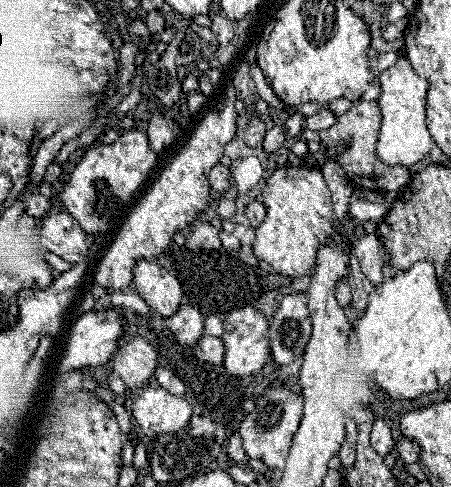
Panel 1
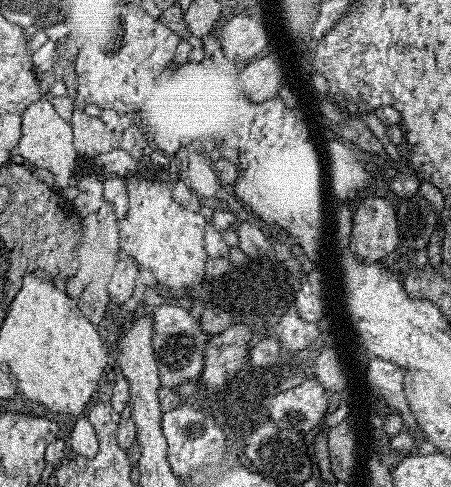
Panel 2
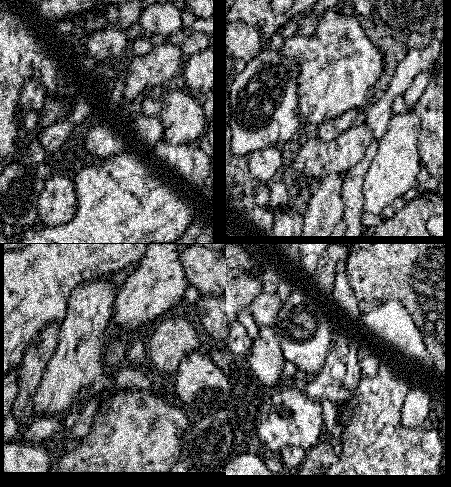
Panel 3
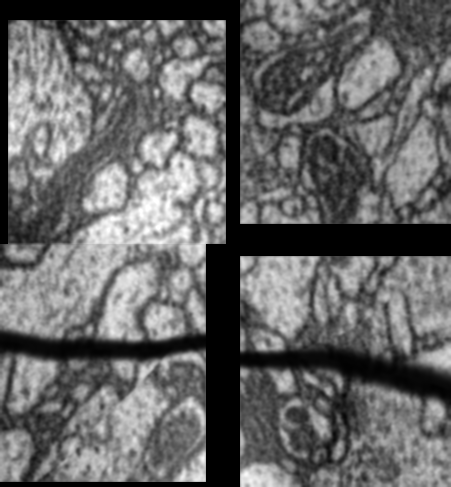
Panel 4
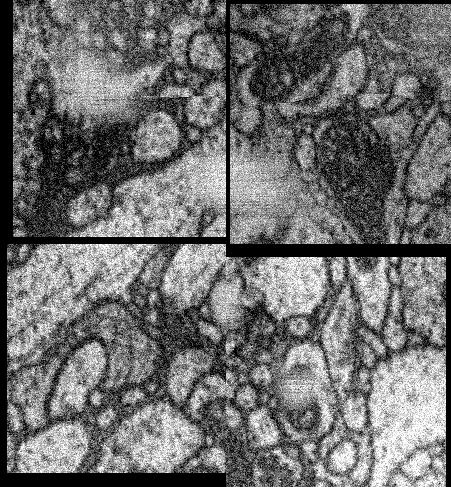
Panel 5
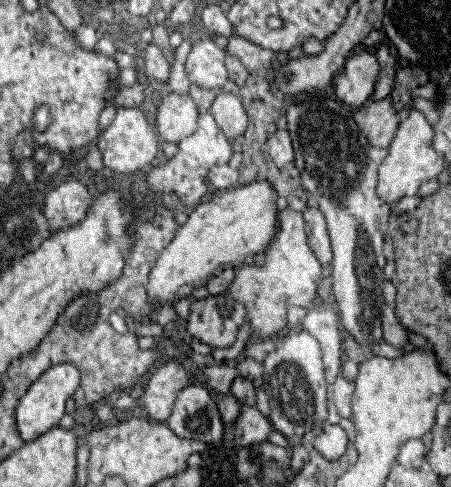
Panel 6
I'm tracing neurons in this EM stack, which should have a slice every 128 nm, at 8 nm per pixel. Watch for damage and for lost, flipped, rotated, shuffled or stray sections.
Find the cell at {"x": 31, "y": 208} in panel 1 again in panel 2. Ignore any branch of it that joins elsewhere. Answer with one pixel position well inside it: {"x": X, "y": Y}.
{"x": 407, "y": 185}

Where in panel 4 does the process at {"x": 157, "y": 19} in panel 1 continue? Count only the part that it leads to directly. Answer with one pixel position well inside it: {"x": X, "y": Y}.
{"x": 136, "y": 63}

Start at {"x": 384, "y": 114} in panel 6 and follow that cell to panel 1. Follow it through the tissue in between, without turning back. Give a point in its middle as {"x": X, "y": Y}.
{"x": 359, "y": 128}

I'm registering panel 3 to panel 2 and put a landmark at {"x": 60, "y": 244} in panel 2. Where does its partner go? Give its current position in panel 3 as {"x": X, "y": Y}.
{"x": 369, "y": 261}

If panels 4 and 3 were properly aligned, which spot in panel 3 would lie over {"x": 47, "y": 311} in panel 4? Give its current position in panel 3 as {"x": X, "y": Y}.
{"x": 94, "y": 248}

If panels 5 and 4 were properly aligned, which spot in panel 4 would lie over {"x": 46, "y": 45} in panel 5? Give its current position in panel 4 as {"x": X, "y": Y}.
{"x": 54, "y": 84}

